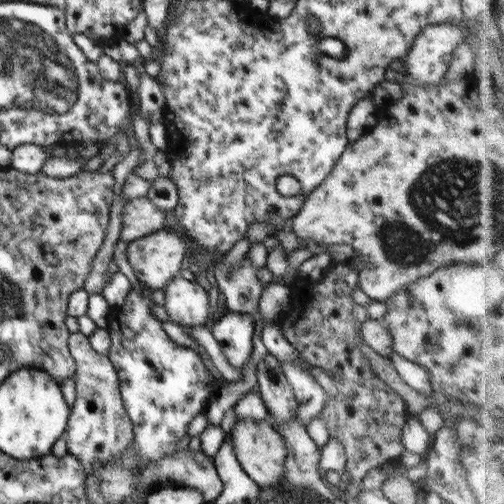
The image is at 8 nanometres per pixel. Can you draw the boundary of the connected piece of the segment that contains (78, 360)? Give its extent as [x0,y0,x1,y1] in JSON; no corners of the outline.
[67,331,134,477]

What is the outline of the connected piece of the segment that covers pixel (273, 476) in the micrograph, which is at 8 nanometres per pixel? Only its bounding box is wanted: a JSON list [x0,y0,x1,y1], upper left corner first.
[228,419,287,488]

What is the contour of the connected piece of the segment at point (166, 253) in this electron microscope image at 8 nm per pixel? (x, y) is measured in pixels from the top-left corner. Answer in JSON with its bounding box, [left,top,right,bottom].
[126,227,191,290]

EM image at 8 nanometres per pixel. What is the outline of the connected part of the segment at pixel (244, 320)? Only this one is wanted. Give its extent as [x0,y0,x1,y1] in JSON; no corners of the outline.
[212,312,255,372]

